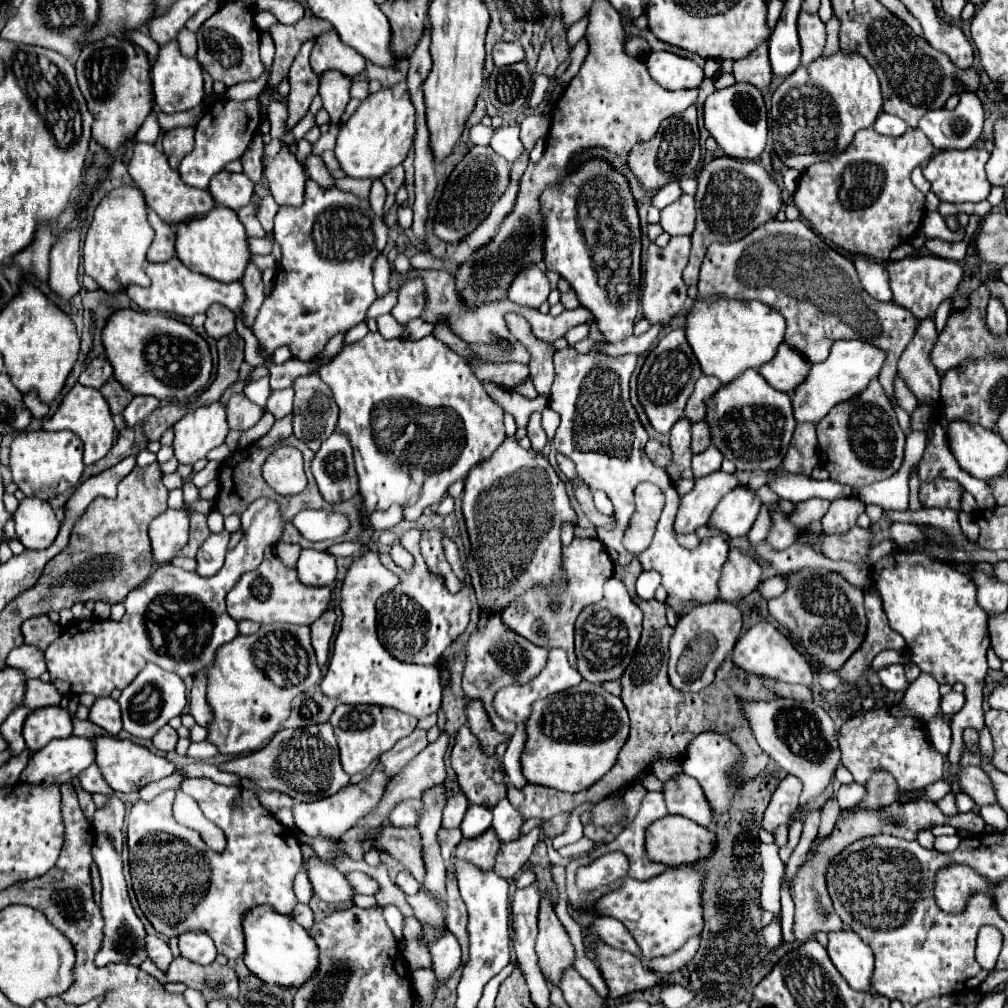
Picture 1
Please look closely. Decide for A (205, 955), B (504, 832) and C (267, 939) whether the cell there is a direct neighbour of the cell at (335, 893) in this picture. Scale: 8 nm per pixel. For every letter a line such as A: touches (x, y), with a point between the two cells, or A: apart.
A: apart
B: apart
C: apart

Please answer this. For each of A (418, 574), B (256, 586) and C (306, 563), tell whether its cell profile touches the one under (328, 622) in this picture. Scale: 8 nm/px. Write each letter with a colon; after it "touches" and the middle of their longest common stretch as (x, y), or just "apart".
A: apart
B: touches (319, 617)
C: apart

